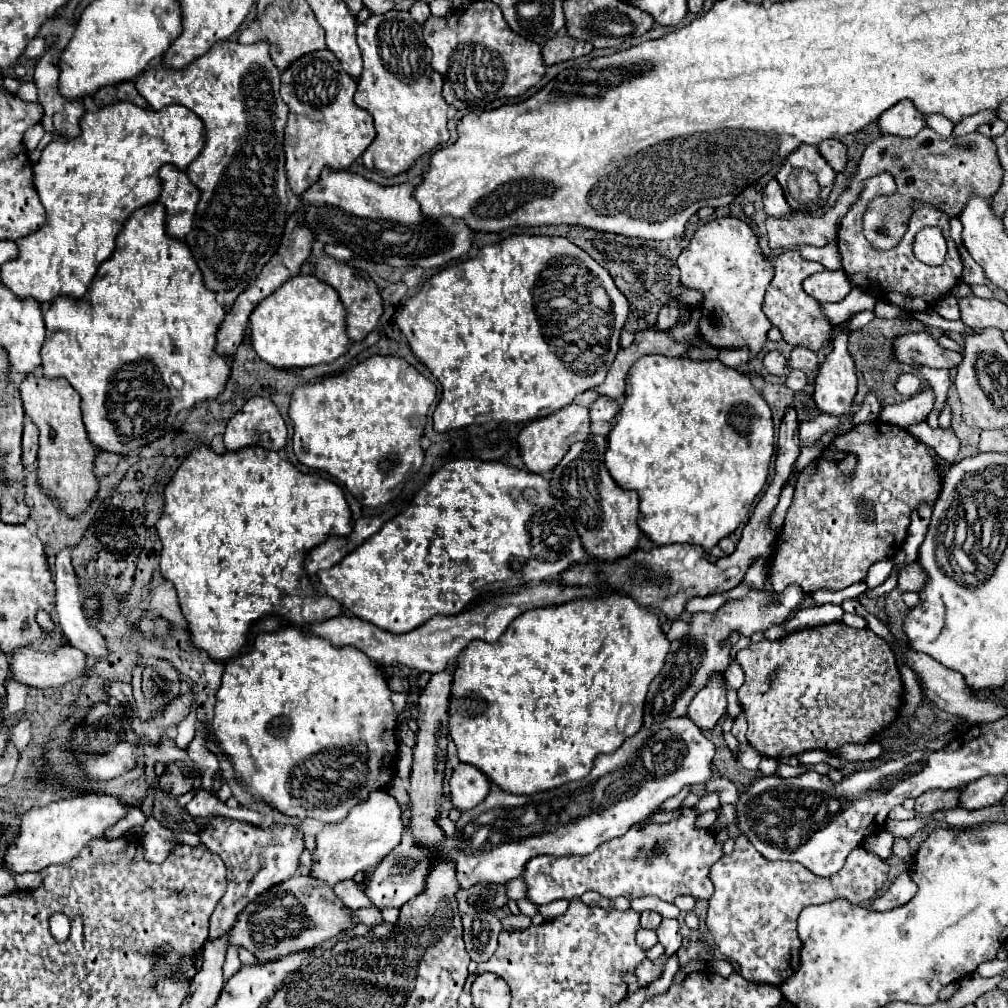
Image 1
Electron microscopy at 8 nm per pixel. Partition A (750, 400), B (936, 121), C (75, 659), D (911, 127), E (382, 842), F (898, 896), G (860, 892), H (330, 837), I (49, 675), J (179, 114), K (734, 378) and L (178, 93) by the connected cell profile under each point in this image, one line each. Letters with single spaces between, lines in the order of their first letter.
A K
B
C I
D
E H
F
G
J
L

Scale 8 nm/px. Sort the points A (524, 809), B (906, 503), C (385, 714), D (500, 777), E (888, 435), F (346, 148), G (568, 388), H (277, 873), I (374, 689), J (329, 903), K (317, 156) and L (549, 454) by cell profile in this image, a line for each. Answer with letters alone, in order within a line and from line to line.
A
B E
C I
D
F K
G
H
J
L

